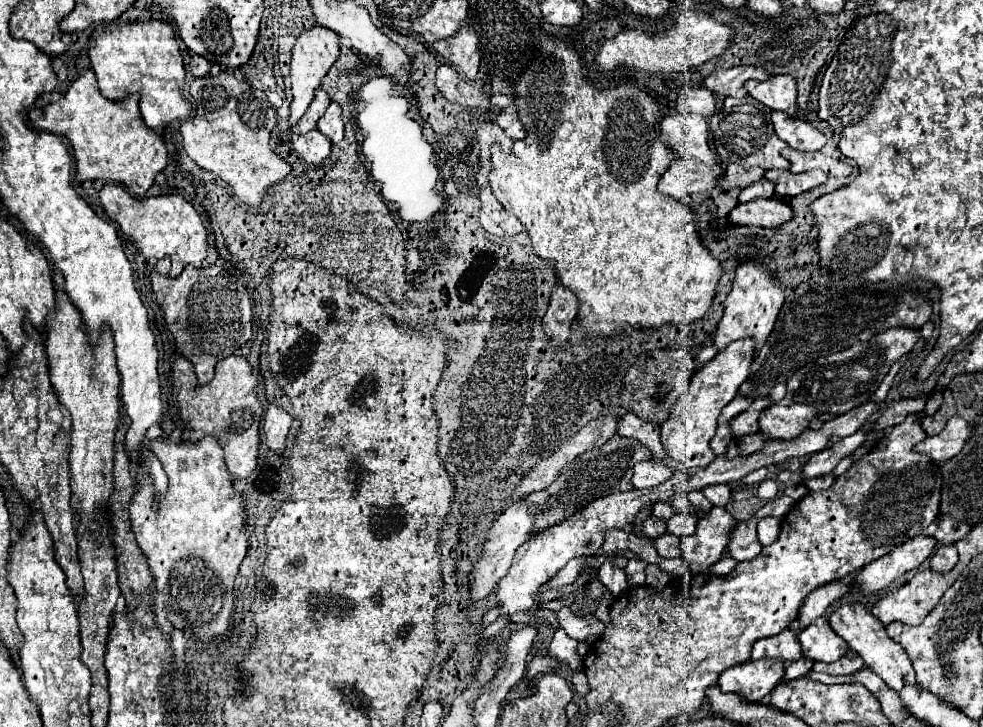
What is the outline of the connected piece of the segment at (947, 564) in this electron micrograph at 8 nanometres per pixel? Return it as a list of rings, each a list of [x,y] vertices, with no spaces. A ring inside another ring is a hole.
[[[951,544],[951,546],[941,546],[937,548],[937,554],[933,554],[929,558],[929,568],[943,574],[943,572],[949,572],[955,568],[959,560],[959,554],[957,554],[957,548]]]

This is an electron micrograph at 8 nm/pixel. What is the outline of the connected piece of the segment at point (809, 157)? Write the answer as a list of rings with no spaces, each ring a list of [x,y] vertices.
[[[783,148],[783,156],[791,162],[791,172],[807,172],[811,168],[819,168],[823,156],[819,152],[799,152],[793,148]]]

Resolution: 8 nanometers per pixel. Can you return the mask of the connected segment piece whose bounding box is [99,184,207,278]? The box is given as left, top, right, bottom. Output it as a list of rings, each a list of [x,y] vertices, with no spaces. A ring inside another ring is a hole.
[[[107,184],[99,192],[105,214],[119,224],[121,232],[133,238],[145,258],[171,258],[169,276],[177,276],[187,264],[201,266],[207,256],[207,230],[197,210],[179,194],[155,196],[155,198],[133,198],[117,184]]]

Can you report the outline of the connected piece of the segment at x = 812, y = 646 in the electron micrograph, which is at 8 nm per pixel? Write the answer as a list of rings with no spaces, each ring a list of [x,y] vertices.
[[[817,618],[805,628],[799,634],[799,644],[803,656],[815,662],[835,662],[849,650],[847,642],[831,630],[825,618]]]

